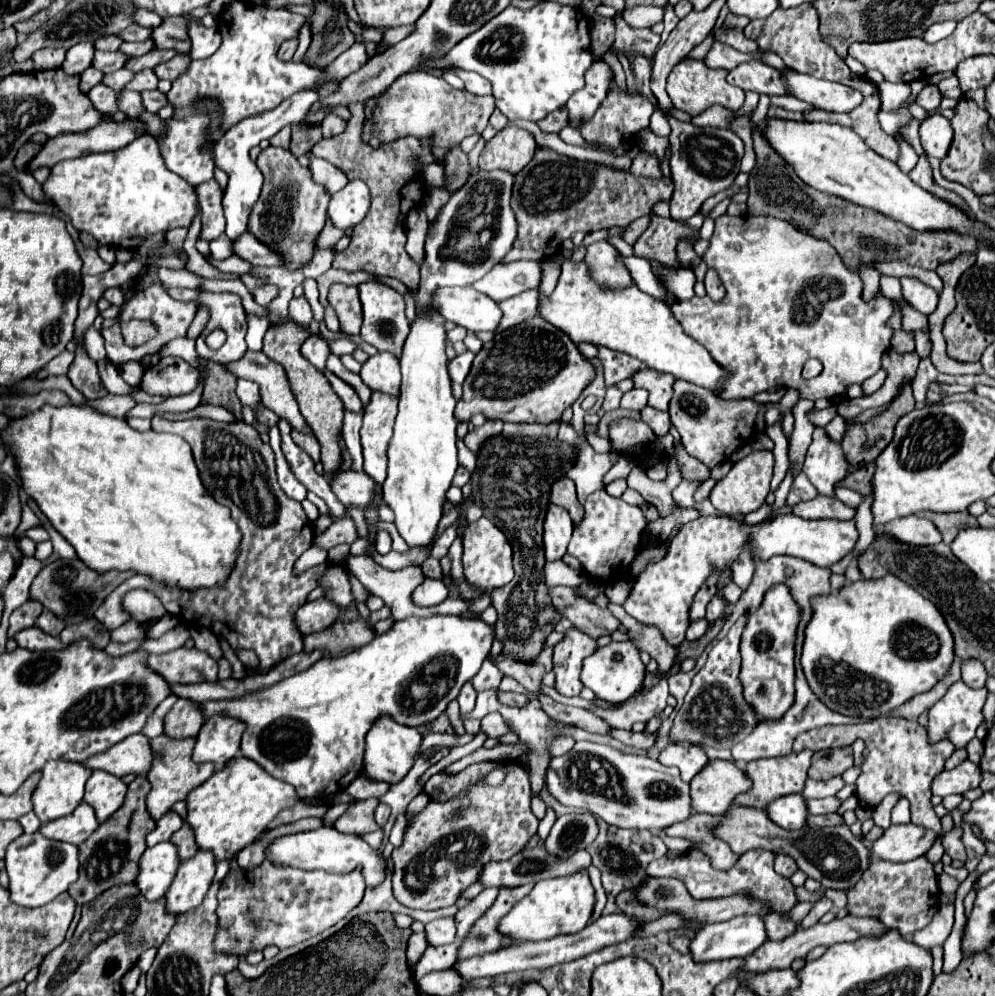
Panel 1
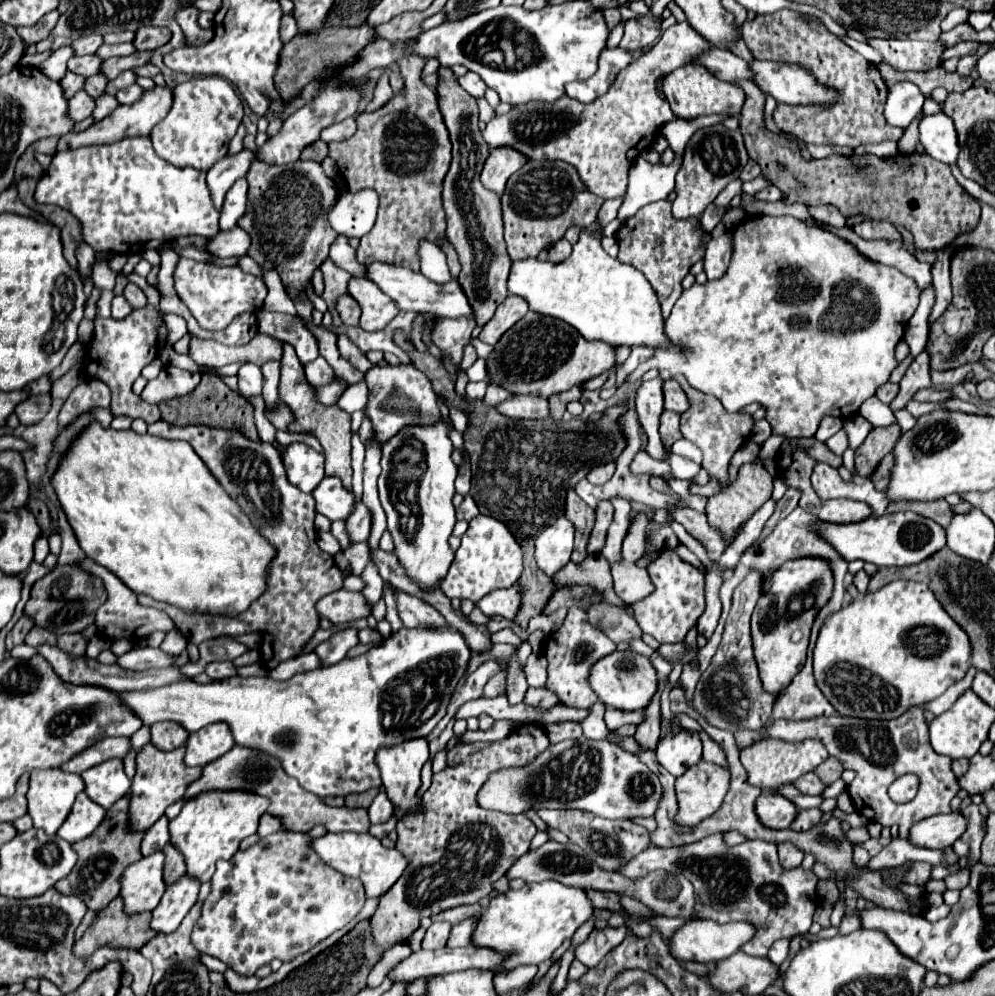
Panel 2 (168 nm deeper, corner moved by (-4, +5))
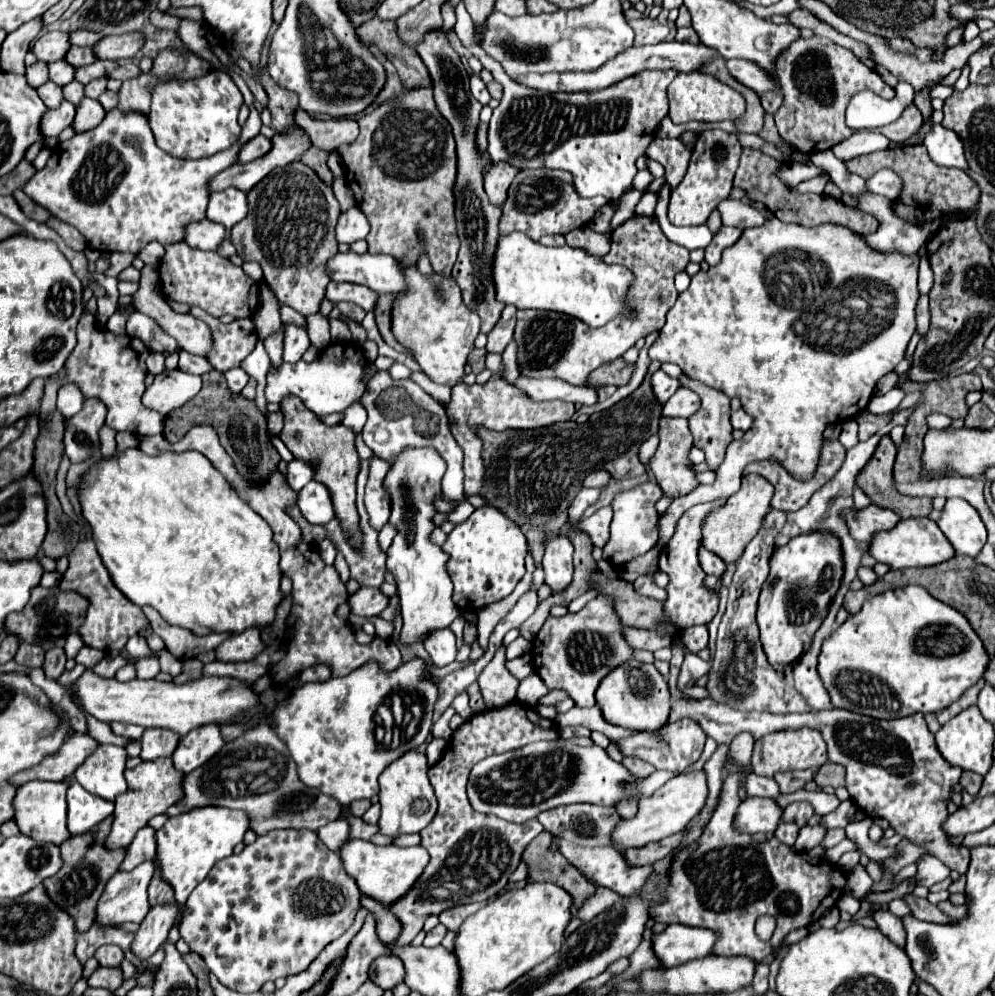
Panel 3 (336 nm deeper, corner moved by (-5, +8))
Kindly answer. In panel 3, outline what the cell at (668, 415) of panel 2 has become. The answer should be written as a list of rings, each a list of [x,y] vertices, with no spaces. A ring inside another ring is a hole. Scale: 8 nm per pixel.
[[[661,418],[659,448],[651,458],[651,470],[661,490],[673,498],[691,492],[697,486],[695,472],[689,468],[687,452],[693,446],[685,418]]]

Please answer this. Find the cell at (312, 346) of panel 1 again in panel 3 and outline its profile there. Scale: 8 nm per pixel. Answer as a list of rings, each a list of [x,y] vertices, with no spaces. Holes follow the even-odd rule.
[[[285,324],[285,352],[283,352],[283,360],[285,362],[299,362],[301,356],[307,352],[309,348],[309,336],[307,330],[303,326],[295,326],[295,324]]]

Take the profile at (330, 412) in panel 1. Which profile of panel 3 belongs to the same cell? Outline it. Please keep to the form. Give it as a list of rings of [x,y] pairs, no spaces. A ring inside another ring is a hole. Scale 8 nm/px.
[[[289,396],[289,400],[283,400],[281,412],[285,416],[285,424],[281,430],[281,440],[287,444],[287,448],[293,452],[299,460],[317,460],[317,472],[315,480],[323,482],[329,492],[335,506],[335,516],[341,520],[343,528],[351,532],[351,542],[359,544],[361,532],[359,532],[359,514],[355,508],[355,478],[359,472],[359,456],[355,450],[355,432],[349,432],[345,424],[327,426],[321,418],[317,418],[297,396]]]

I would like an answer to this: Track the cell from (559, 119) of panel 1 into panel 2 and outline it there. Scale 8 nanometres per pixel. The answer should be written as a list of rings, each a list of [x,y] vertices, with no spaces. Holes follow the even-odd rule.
[[[676,23],[664,31],[662,39],[654,49],[642,53],[634,63],[630,63],[606,95],[594,99],[592,103],[580,103],[570,97],[556,99],[554,103],[532,101],[526,107],[516,105],[504,115],[496,115],[486,123],[484,141],[494,147],[512,147],[526,155],[530,161],[566,161],[576,167],[586,189],[602,199],[624,197],[628,185],[628,169],[642,149],[652,147],[656,135],[666,121],[672,121],[672,109],[658,93],[658,81],[692,57],[706,51],[710,45],[704,43],[690,23]],[[526,141],[540,151],[524,151]],[[590,141],[590,151],[582,151]]]

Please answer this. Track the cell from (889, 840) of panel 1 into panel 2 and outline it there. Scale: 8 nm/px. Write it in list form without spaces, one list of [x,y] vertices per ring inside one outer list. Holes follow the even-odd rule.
[[[958,811],[946,815],[934,815],[912,827],[910,843],[926,849],[944,849],[950,847],[956,839],[960,839],[966,827],[968,821]]]

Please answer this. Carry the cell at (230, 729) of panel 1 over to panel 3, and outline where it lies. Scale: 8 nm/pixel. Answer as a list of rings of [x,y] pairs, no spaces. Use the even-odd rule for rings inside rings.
[[[205,724],[205,728],[195,728],[179,740],[177,750],[173,752],[173,764],[177,770],[189,774],[211,760],[223,746],[225,740],[217,724]]]

